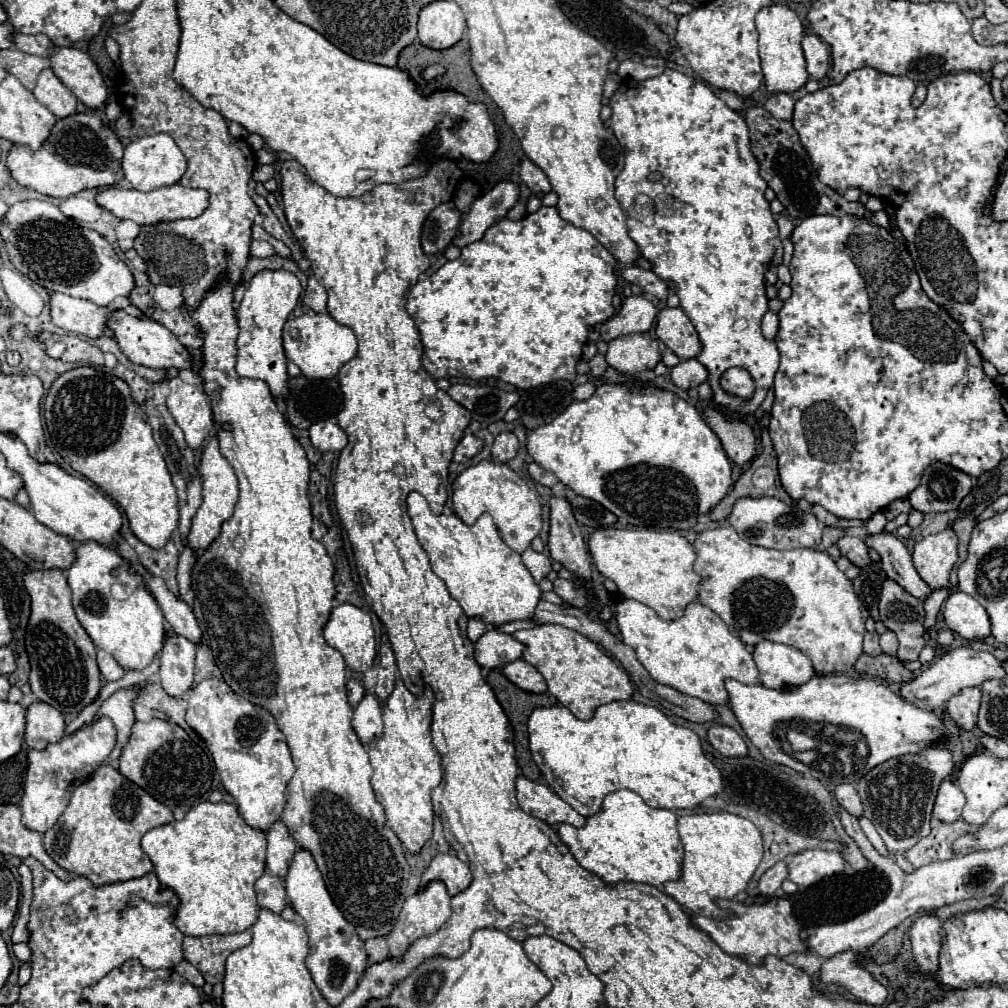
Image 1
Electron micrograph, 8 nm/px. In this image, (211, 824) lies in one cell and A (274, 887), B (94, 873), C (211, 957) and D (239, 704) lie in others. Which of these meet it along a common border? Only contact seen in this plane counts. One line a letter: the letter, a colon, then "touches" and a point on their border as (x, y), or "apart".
A: touches (255, 890)
B: touches (143, 836)
C: touches (218, 933)
D: touches (245, 820)

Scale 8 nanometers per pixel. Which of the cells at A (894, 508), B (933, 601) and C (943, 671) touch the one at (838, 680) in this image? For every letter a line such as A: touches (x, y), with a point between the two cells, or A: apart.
A: apart
B: apart
C: touches (917, 705)

